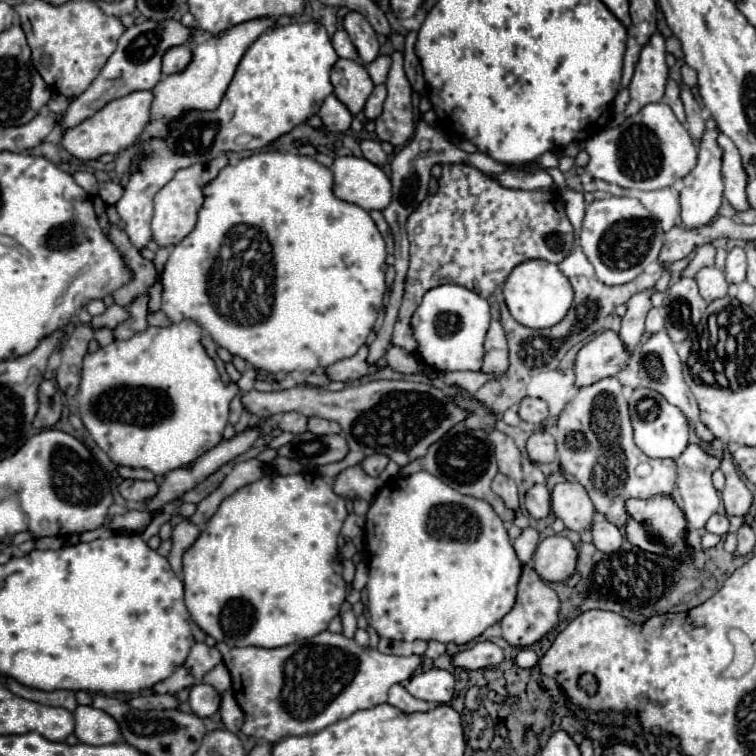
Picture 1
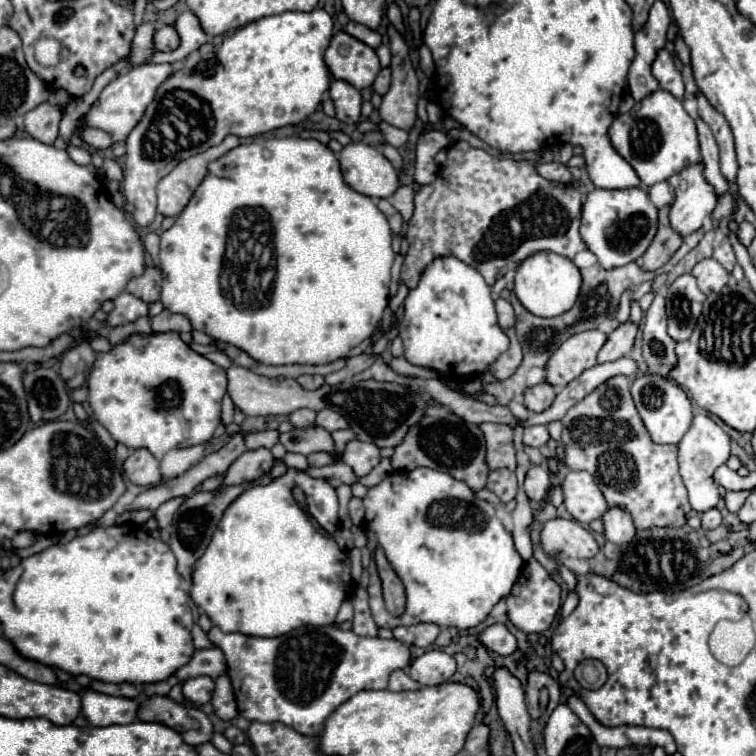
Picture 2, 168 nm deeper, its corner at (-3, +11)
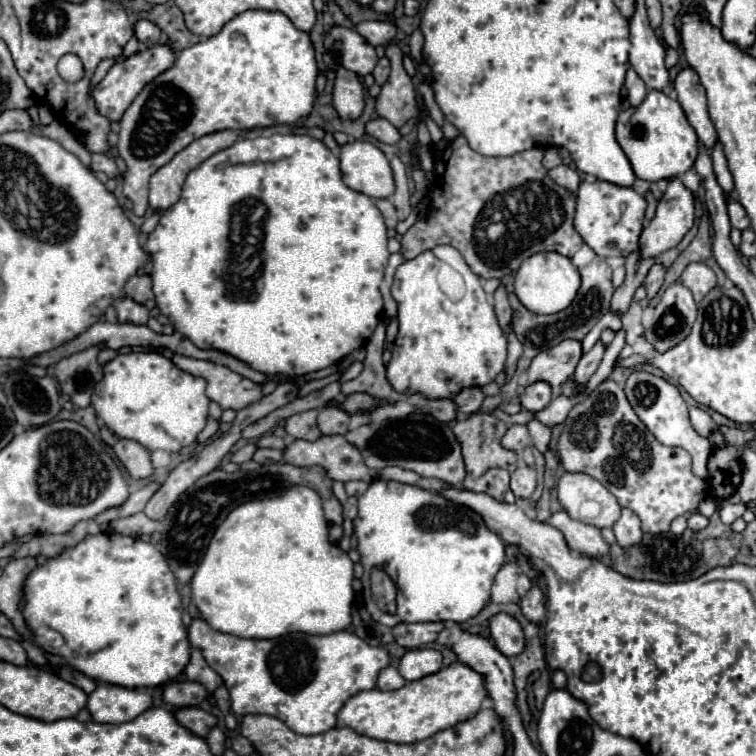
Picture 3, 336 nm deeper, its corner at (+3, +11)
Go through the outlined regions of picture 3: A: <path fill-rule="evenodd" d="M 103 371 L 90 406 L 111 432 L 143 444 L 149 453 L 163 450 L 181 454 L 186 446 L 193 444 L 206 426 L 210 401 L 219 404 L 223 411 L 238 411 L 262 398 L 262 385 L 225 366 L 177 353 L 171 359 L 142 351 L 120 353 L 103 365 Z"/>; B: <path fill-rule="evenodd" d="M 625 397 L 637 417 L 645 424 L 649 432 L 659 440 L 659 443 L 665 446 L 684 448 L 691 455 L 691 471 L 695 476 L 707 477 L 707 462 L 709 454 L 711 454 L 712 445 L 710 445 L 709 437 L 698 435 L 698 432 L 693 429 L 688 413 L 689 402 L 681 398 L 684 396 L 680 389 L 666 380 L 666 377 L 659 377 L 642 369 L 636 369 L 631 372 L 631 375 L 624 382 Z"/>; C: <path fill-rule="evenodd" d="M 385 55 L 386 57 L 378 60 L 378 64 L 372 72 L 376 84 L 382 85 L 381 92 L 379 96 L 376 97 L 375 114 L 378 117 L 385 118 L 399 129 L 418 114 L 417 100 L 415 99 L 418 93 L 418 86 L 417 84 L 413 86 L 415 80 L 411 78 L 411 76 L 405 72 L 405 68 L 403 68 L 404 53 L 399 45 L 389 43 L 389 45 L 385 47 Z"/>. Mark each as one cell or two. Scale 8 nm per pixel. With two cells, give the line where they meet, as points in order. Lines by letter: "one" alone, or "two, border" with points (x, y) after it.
A: two, border (169, 359), (184, 371), (200, 377), (205, 382), (205, 393), (210, 400)
B: one
C: two, border (386, 56), (389, 62), (389, 75), (382, 85)

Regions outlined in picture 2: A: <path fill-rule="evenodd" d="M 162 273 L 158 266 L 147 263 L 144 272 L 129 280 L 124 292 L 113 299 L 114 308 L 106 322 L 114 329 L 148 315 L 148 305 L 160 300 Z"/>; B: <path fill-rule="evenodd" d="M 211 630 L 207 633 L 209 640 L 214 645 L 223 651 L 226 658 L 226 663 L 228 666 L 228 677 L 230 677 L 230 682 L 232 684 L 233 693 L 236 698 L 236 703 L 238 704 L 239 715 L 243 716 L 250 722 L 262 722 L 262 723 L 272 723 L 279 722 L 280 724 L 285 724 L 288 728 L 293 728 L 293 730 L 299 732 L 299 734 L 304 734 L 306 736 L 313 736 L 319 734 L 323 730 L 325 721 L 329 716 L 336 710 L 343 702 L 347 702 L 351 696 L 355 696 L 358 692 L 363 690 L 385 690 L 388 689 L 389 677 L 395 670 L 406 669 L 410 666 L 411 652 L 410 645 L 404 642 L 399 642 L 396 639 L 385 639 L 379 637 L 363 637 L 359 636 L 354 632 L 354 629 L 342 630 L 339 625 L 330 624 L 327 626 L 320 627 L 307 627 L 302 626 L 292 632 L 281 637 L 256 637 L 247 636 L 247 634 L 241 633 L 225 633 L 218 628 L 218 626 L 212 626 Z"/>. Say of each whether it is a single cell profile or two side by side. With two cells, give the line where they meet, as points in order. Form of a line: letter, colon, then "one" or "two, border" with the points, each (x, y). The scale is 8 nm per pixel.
A: two, border (124, 291), (139, 297), (147, 305)
B: one

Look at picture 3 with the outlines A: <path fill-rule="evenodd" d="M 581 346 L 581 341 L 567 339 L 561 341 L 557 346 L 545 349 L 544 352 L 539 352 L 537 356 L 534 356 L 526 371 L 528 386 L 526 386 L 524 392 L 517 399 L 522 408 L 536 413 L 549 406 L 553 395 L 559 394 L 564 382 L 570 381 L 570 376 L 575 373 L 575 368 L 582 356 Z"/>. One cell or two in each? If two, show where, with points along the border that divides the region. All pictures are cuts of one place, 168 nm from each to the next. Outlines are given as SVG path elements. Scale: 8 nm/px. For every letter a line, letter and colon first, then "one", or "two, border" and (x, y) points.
A: two, border (528, 385), (534, 381), (542, 380), (550, 386), (553, 394)

